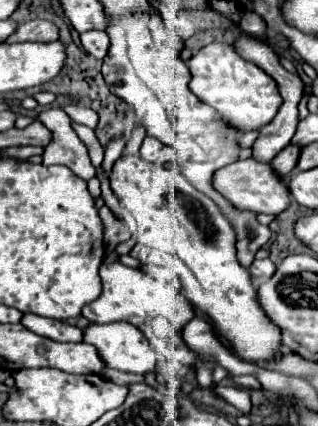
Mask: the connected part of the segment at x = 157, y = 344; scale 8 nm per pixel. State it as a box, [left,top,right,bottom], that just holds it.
[82,262,198,366]

